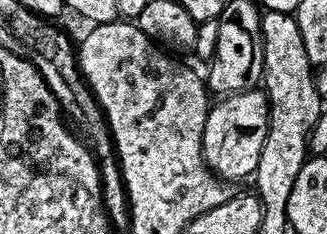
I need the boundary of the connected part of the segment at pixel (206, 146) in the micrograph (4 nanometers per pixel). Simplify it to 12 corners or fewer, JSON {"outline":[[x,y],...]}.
{"outline":[[264,91],[210,107],[205,165],[226,182],[252,177],[269,125]]}

